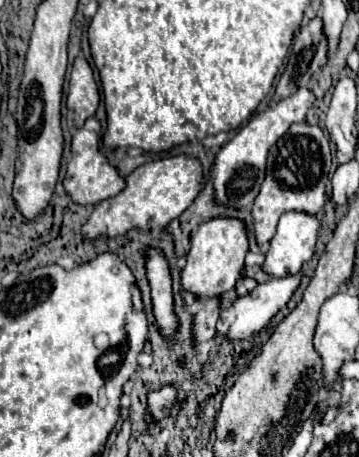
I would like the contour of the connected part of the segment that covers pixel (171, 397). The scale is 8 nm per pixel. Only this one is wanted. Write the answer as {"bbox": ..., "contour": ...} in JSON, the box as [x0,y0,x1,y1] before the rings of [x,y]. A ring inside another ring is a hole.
{"bbox":[147,384,183,420],"contour":[[[165,384],[161,386],[161,390],[153,390],[147,394],[147,410],[151,420],[161,420],[167,414],[167,410],[171,410],[177,404],[183,406],[183,402],[179,402],[177,388],[173,384]]]}

